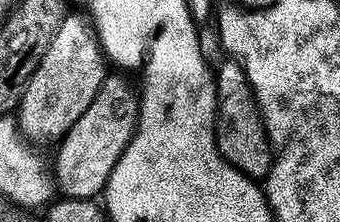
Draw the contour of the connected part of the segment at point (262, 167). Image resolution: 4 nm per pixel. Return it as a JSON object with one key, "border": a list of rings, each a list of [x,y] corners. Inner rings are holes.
{"border":[[[226,60],[217,66],[215,92],[217,95],[217,121],[215,123],[215,145],[226,162],[242,170],[248,178],[266,179],[271,171],[273,147],[267,140],[265,123],[257,109],[247,74],[235,60]]]}

